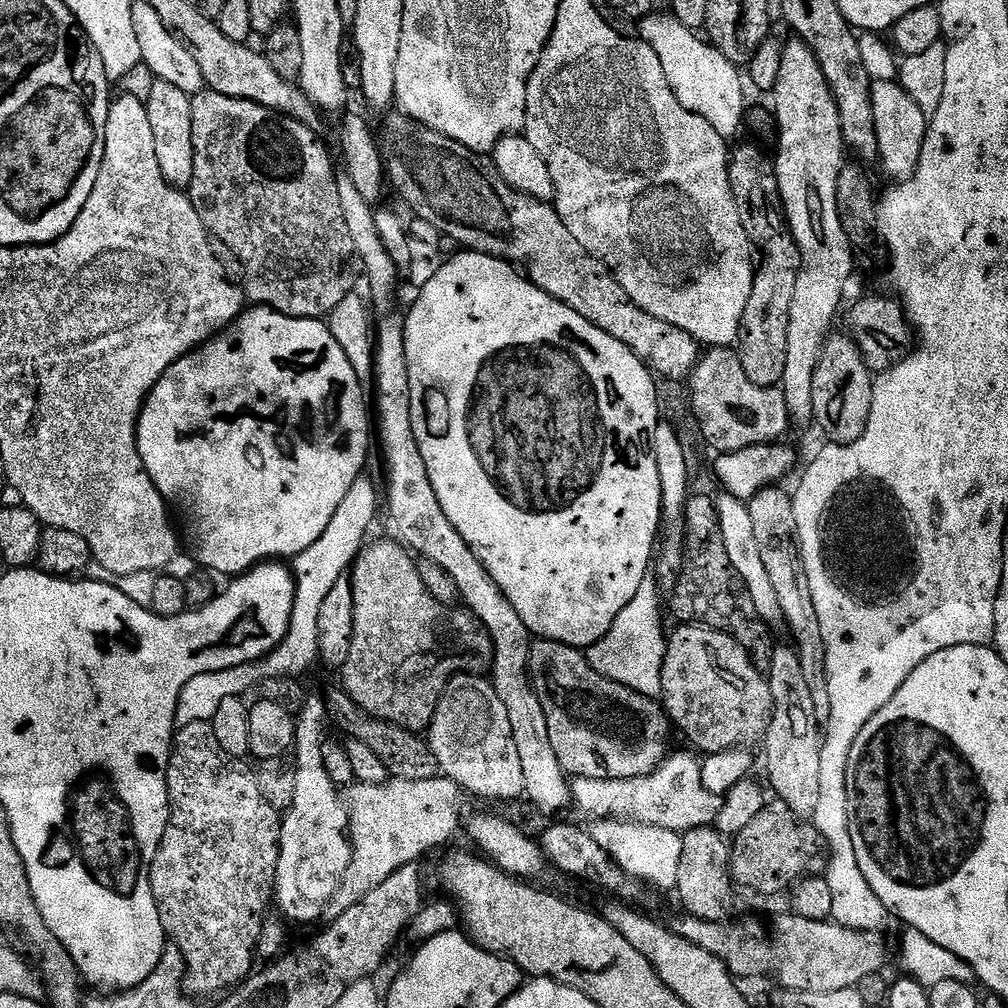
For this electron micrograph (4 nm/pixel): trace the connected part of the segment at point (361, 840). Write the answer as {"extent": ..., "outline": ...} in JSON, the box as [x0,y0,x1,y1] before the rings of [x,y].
{"extent":[343,775,465,900],"outline":[[[439,775],[433,780],[392,776],[383,782],[356,782],[347,789],[354,851],[343,887],[346,892],[348,888],[352,900],[361,900],[374,886],[382,886],[394,870],[417,863],[423,852],[446,843],[459,830],[464,816],[465,789],[447,775]]]}

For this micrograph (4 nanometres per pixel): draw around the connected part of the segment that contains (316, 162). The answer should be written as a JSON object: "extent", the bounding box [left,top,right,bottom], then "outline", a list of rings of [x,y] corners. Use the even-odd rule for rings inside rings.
{"extent":[190,90,358,318],"outline":[[[205,90],[192,96],[192,117],[194,118],[194,144],[196,158],[194,174],[190,185],[190,195],[200,210],[200,217],[209,233],[219,242],[225,243],[233,252],[239,267],[244,267],[246,296],[253,305],[275,308],[287,316],[311,316],[313,318],[327,317],[342,302],[342,298],[353,295],[358,276],[358,257],[354,238],[350,234],[350,226],[346,222],[346,210],[343,209],[342,186],[336,181],[336,168],[332,165],[332,156],[326,145],[320,141],[320,136],[308,124],[296,120],[295,115],[276,112],[273,108],[254,100],[243,100],[227,96],[221,92]]]}

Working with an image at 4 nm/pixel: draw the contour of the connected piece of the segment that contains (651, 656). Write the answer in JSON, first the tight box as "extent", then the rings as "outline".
{"extent":[586,579,668,689],"outline":[[[651,579],[642,582],[638,594],[634,594],[622,614],[614,618],[614,626],[610,626],[608,633],[586,652],[593,668],[634,689],[651,680],[652,683],[659,681],[660,671],[664,669],[664,651],[668,649],[664,616],[660,613],[660,592],[652,583]]]}

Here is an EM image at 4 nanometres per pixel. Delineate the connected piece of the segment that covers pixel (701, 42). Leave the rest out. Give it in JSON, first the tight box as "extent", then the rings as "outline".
{"extent":[639,15,746,138],"outline":[[[660,15],[643,17],[639,21],[639,35],[658,54],[678,102],[682,102],[686,110],[706,118],[706,122],[710,122],[724,137],[732,138],[739,130],[740,123],[743,125],[746,120],[746,80],[740,77],[741,69],[728,60],[715,44],[676,19],[675,15]]]}

